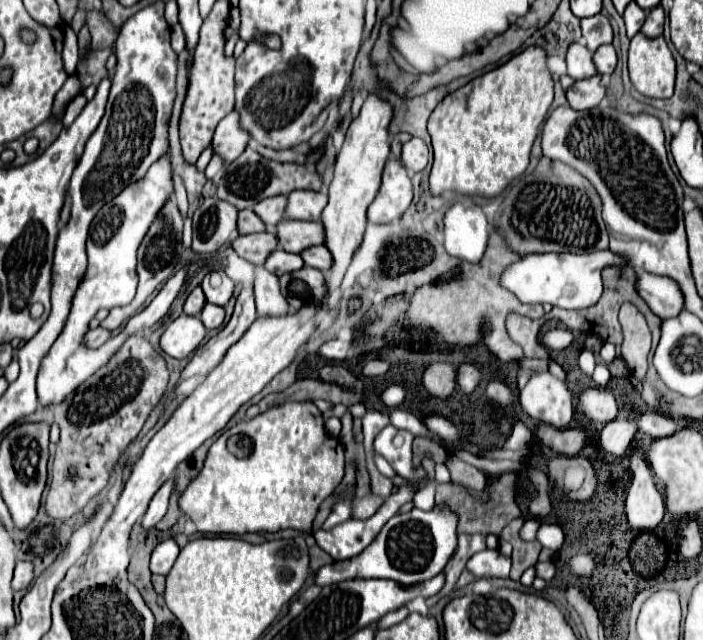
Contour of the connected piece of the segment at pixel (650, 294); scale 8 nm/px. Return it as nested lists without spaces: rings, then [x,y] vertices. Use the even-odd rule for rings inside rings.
[[[641,272],[637,288],[639,288],[639,296],[663,320],[675,318],[679,310],[685,310],[683,292],[679,290],[677,282],[667,276],[655,276],[649,272]]]

